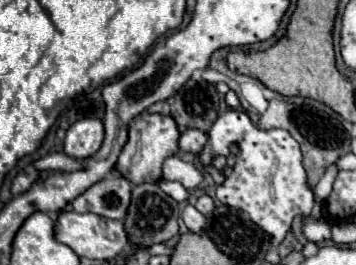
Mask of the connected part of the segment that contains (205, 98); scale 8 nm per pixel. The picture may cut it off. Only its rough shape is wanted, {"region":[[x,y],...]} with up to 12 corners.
{"region":[[190,78],[150,112],[208,136],[218,118],[218,92]]}

